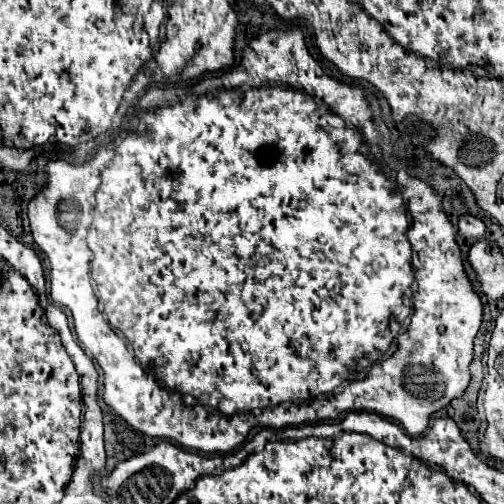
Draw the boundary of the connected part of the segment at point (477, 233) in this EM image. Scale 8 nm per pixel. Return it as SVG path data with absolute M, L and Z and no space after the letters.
M465 213L459 217L459 235L465 239L481 239L485 237L485 225L481 219Z

